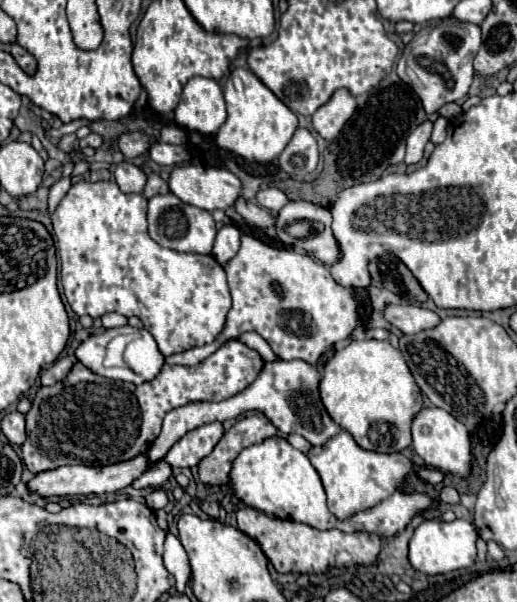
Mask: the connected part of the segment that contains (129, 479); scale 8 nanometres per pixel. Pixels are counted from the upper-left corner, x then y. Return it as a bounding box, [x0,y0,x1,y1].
[27,453,147,497]

